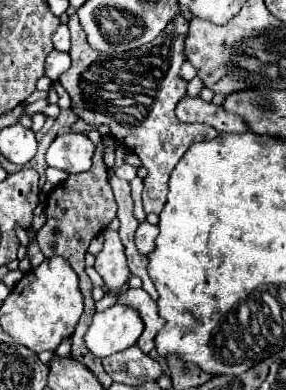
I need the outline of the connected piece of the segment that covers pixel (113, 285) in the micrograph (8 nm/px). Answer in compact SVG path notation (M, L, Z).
M107 229L103 231L103 235L105 235L105 247L97 255L95 269L105 279L107 289L119 289L131 277L127 261L125 261L125 251L123 251L125 247L121 245L121 237L117 231Z

